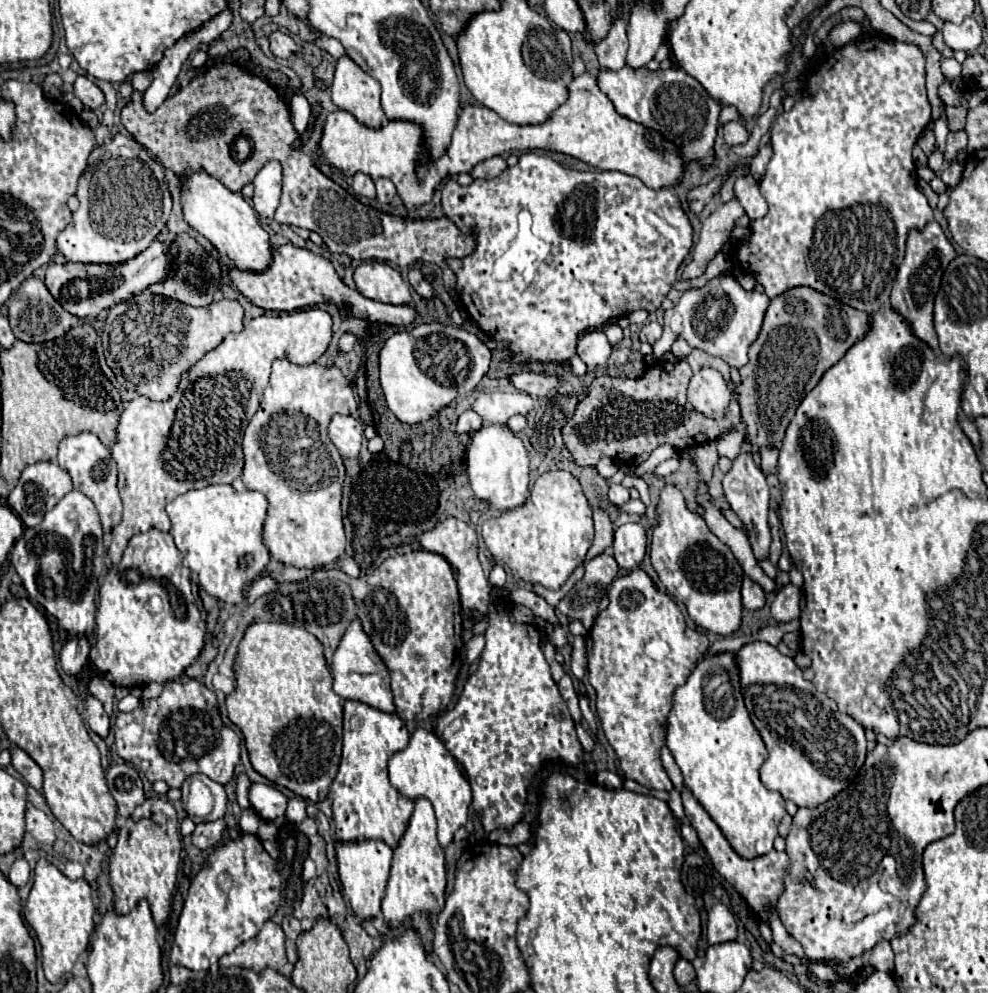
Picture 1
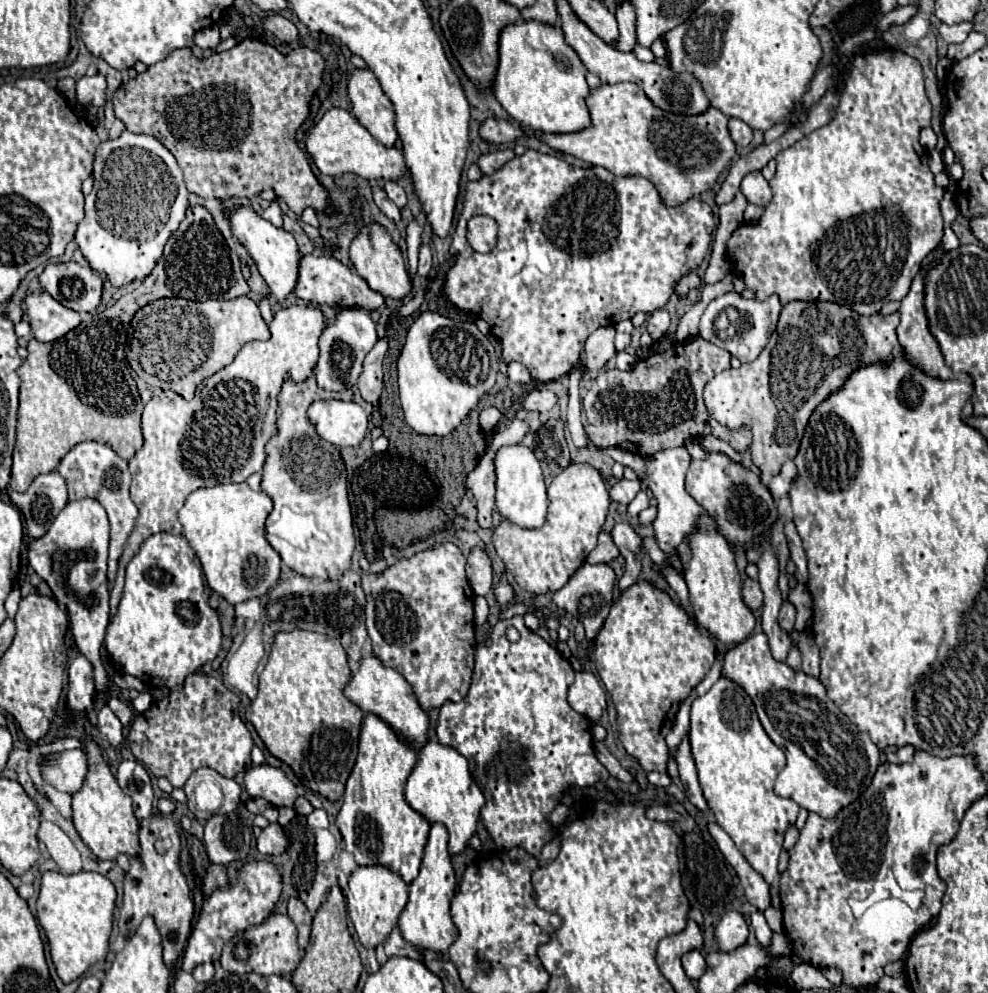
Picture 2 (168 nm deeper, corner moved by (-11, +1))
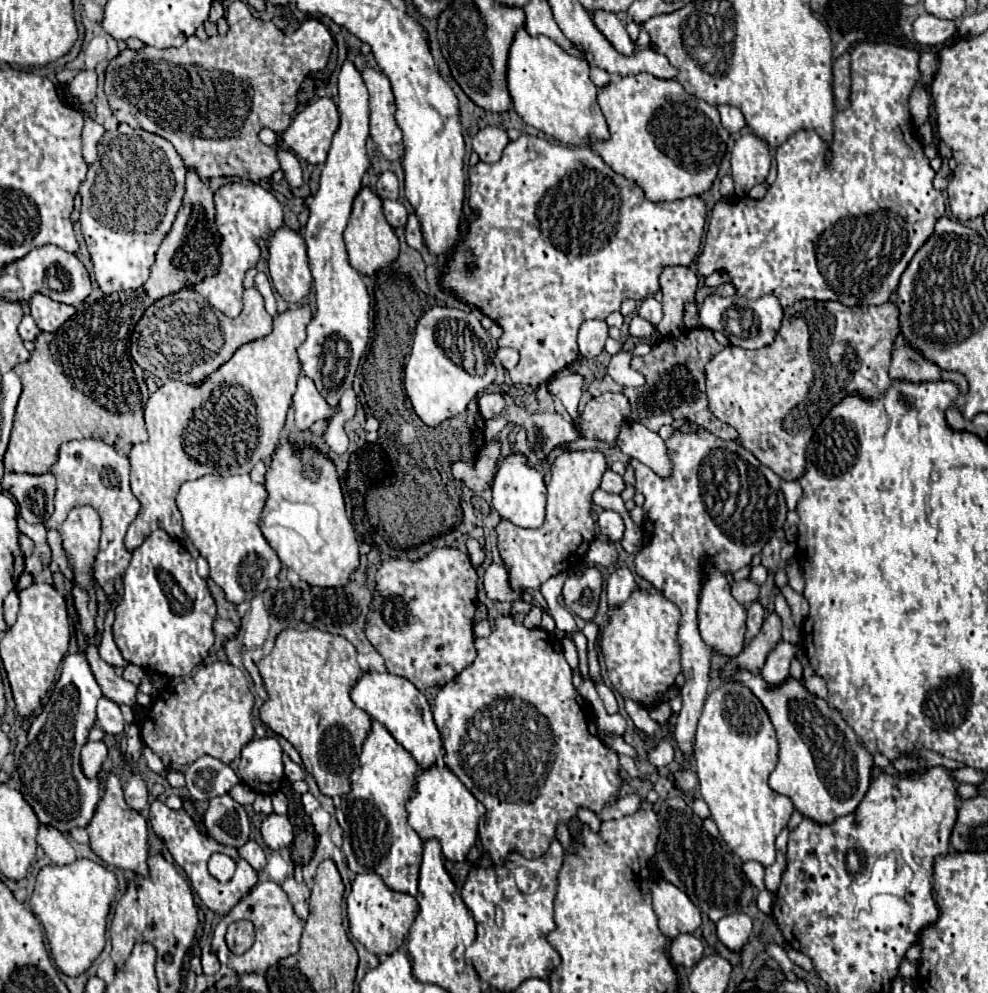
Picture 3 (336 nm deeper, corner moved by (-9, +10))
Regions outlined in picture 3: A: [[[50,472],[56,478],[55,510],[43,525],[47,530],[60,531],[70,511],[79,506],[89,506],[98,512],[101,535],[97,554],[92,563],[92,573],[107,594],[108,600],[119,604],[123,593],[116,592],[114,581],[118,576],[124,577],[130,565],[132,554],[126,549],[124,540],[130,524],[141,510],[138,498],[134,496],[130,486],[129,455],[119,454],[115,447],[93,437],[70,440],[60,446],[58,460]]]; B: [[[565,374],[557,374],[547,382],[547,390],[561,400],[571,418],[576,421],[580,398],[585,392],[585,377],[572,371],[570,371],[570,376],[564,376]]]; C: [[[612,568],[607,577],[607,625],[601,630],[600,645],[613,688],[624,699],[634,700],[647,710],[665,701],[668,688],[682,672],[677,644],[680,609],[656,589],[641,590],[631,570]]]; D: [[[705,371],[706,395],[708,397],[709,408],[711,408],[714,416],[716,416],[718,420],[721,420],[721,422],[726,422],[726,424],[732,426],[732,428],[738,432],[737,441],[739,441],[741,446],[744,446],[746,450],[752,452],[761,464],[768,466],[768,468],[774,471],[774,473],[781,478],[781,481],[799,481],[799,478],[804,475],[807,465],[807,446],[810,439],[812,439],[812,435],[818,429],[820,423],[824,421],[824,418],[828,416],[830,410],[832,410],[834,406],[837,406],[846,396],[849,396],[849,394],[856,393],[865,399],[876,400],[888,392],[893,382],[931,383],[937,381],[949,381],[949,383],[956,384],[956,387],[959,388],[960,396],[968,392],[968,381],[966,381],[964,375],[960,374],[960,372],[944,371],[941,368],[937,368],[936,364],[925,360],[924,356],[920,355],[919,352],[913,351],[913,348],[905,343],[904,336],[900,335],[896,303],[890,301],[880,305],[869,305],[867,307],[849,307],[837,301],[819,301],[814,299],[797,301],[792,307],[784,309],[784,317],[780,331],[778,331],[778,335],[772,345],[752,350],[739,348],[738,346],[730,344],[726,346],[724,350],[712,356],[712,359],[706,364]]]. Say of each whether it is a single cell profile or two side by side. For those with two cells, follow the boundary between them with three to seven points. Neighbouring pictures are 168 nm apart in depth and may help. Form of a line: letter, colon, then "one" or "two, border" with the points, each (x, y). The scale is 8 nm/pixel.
A: one
B: one
C: two, border (637, 588), (620, 606), (609, 611)
D: two, border (899, 334), (892, 347), (888, 369), (888, 375), (893, 381)

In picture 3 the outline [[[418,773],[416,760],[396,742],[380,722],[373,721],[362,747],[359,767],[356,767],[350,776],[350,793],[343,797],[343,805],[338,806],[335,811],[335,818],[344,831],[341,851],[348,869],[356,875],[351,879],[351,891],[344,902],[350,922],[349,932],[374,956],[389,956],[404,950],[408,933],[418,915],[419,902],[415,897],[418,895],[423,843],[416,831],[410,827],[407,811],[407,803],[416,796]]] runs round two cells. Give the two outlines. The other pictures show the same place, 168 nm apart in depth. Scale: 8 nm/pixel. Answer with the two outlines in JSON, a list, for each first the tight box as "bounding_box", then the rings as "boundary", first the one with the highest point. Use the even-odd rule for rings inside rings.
[{"bounding_box":[335,721,423,897],"boundary":[[[373,721],[362,747],[359,767],[356,767],[350,776],[350,793],[343,797],[343,805],[338,806],[335,811],[335,818],[344,831],[344,844],[341,851],[348,869],[355,875],[375,872],[393,892],[401,892],[401,894],[409,894],[414,897],[418,895],[423,843],[416,831],[410,827],[407,803],[416,796],[418,773],[416,760],[401,744],[396,742],[396,739],[380,722]]]},{"bounding_box":[344,872,418,956],"boundary":[[[375,872],[357,874],[351,881],[351,891],[345,898],[344,906],[353,938],[374,956],[389,956],[404,950],[410,928],[418,915],[418,900],[409,894],[393,892]]]}]

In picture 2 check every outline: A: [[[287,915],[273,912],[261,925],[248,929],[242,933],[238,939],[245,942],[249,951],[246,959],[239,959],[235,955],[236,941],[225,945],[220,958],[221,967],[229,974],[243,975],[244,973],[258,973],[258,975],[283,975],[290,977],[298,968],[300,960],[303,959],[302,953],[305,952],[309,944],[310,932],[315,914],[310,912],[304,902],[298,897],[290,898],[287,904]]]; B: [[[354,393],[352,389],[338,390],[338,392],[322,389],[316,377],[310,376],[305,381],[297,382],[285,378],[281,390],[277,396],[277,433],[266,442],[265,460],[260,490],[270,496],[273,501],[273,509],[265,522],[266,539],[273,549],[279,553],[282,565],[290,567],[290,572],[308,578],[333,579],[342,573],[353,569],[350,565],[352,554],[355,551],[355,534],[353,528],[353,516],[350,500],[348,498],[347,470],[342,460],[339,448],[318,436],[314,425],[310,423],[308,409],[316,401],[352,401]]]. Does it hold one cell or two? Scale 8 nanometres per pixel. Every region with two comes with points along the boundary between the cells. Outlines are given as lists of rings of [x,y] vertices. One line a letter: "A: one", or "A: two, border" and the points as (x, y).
A: two, border (286, 916), (293, 923), (297, 933), (297, 945), (302, 952)
B: one

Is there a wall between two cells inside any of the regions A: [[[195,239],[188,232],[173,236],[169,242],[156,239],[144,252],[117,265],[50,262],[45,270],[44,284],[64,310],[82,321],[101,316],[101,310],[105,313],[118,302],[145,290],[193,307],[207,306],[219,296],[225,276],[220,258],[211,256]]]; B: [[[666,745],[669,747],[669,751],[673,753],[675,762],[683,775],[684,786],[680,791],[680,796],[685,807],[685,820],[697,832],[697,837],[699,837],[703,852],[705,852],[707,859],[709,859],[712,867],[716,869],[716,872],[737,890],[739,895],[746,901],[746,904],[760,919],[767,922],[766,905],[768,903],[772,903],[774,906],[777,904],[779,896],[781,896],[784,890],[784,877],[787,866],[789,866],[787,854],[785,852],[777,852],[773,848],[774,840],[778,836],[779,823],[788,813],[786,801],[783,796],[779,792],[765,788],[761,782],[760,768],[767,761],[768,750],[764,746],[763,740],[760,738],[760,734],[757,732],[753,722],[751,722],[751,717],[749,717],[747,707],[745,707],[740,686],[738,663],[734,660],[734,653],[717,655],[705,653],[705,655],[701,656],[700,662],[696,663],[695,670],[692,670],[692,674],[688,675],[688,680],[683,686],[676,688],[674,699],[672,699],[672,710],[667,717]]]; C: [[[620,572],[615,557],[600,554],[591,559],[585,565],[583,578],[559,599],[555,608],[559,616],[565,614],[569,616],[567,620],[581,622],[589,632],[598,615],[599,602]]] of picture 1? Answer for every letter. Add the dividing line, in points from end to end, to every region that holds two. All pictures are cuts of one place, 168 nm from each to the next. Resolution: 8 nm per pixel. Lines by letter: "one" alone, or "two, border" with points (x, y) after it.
A: two, border (169, 242), (165, 250), (171, 259), (169, 271), (161, 281), (156, 281), (148, 289)
B: two, border (684, 786), (718, 827), (730, 847), (740, 857), (747, 859), (757, 857), (773, 849)
C: one

